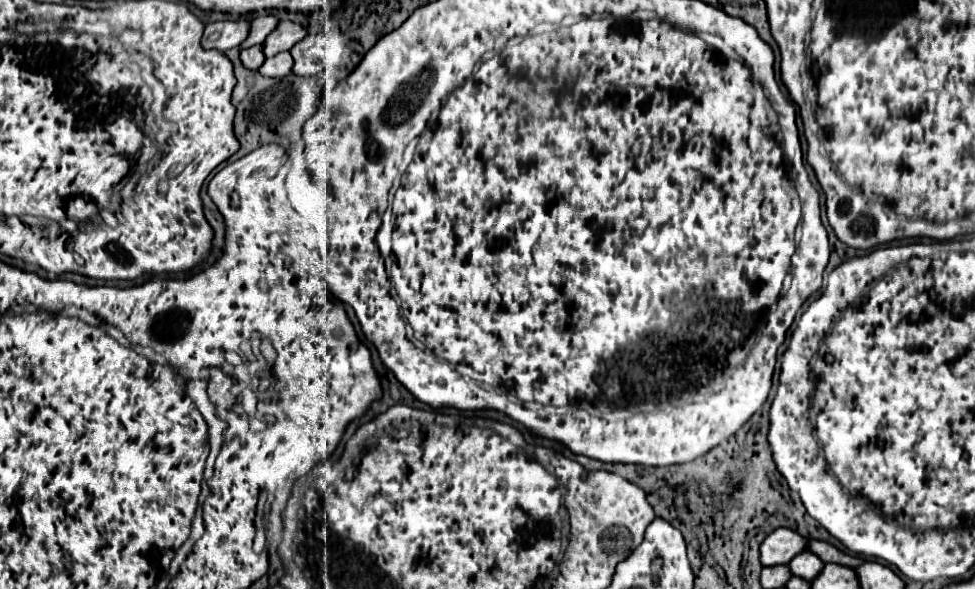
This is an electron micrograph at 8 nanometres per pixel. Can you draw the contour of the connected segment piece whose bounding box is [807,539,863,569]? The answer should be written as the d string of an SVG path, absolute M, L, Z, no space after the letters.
M811 539L811 541L807 541L807 549L809 549L811 553L819 555L823 563L839 563L839 565L853 567L853 569L863 563L861 557L857 557L857 555L847 555L847 553L839 551L837 547L825 543L825 541L815 541L815 539Z

